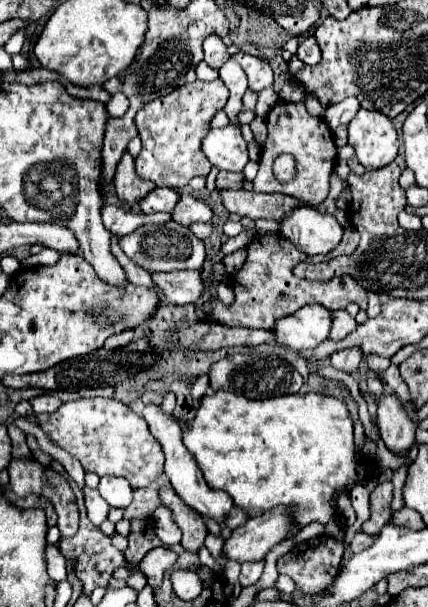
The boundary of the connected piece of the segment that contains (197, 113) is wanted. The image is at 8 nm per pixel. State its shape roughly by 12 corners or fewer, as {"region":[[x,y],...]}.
{"region":[[194,80],[136,114],[136,174],[184,188],[212,164],[200,140],[224,82]]}

